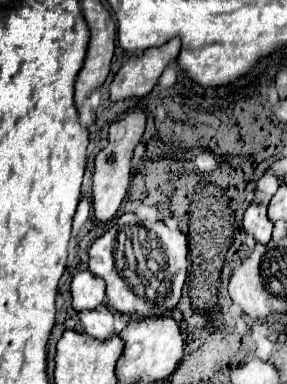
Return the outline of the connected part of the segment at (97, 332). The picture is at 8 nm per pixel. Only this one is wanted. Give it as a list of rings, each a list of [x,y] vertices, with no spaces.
[[[100,305],[98,309],[92,309],[92,311],[82,311],[78,315],[84,325],[84,331],[94,339],[108,341],[118,333],[114,327],[114,313],[104,305]]]

